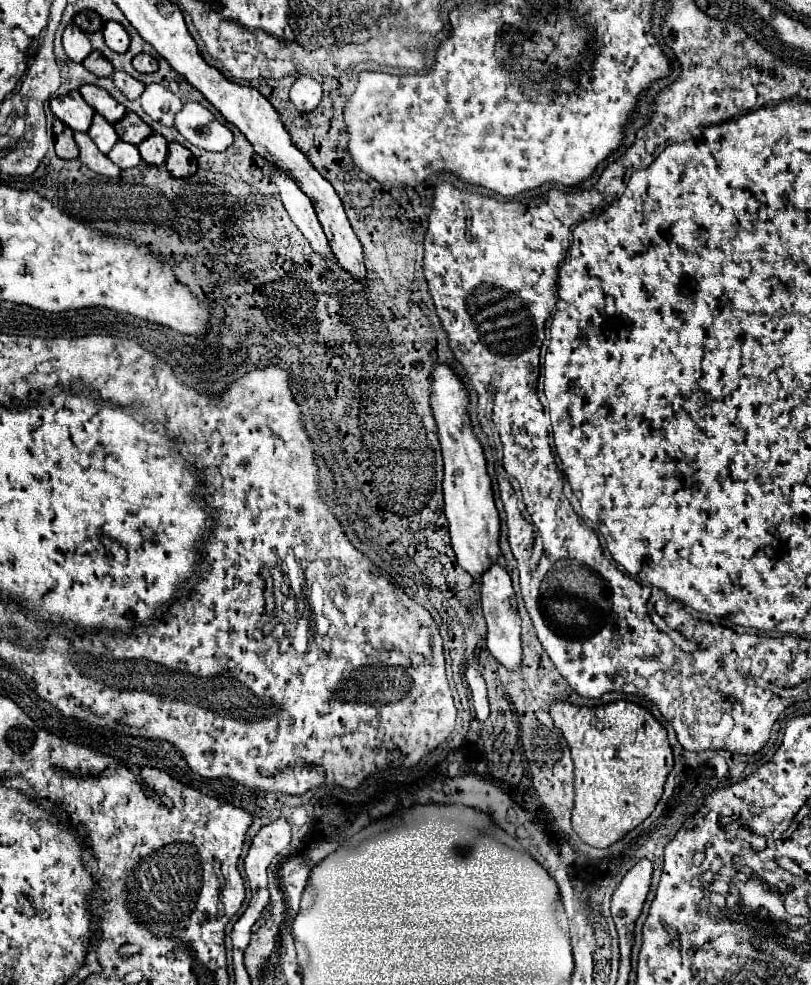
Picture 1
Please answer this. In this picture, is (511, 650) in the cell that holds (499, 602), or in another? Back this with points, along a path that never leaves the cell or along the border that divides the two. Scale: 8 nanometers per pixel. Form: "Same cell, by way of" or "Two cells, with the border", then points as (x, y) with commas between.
Same cell, by way of (507, 626)

